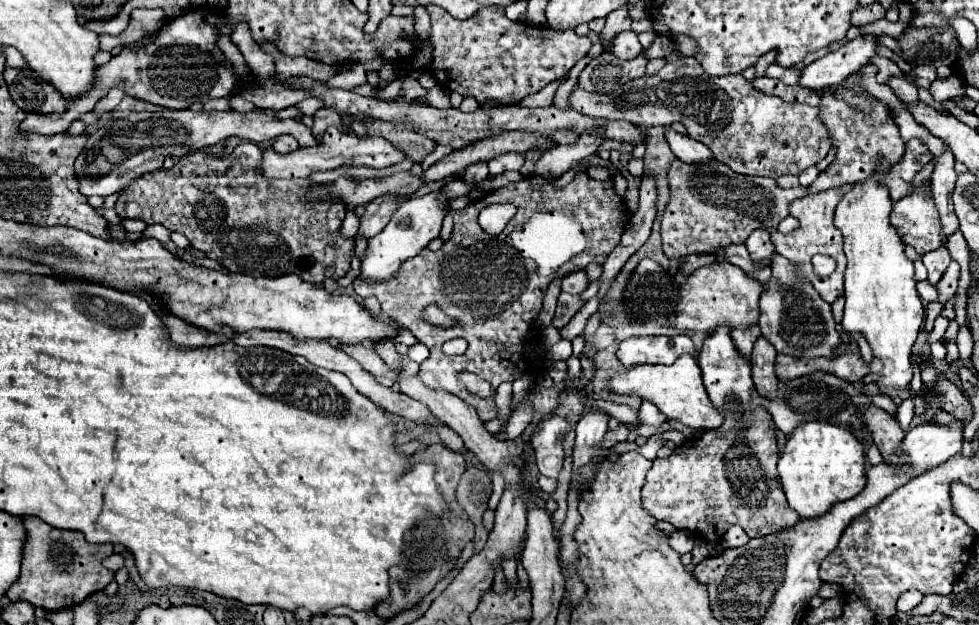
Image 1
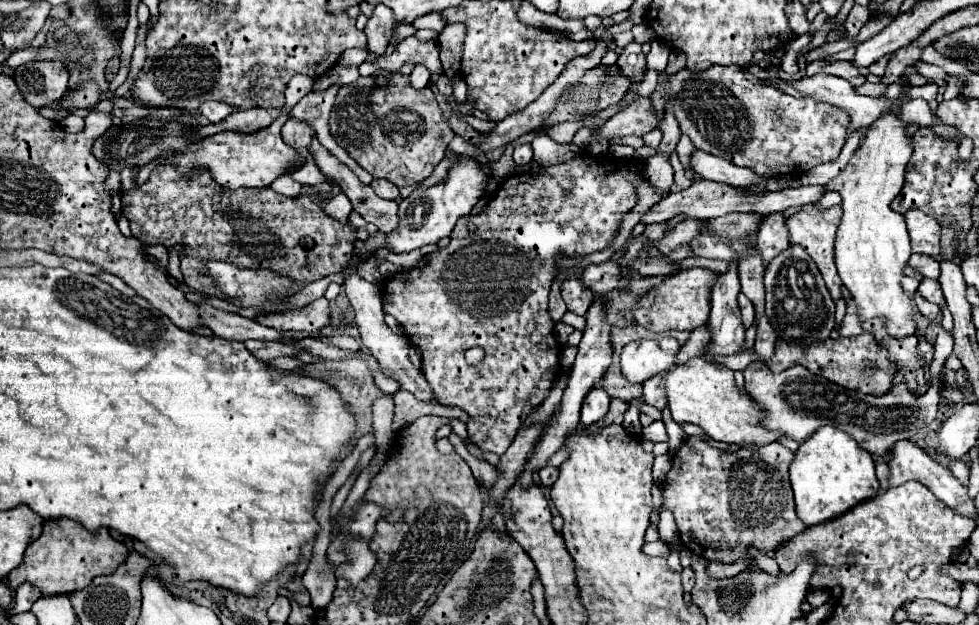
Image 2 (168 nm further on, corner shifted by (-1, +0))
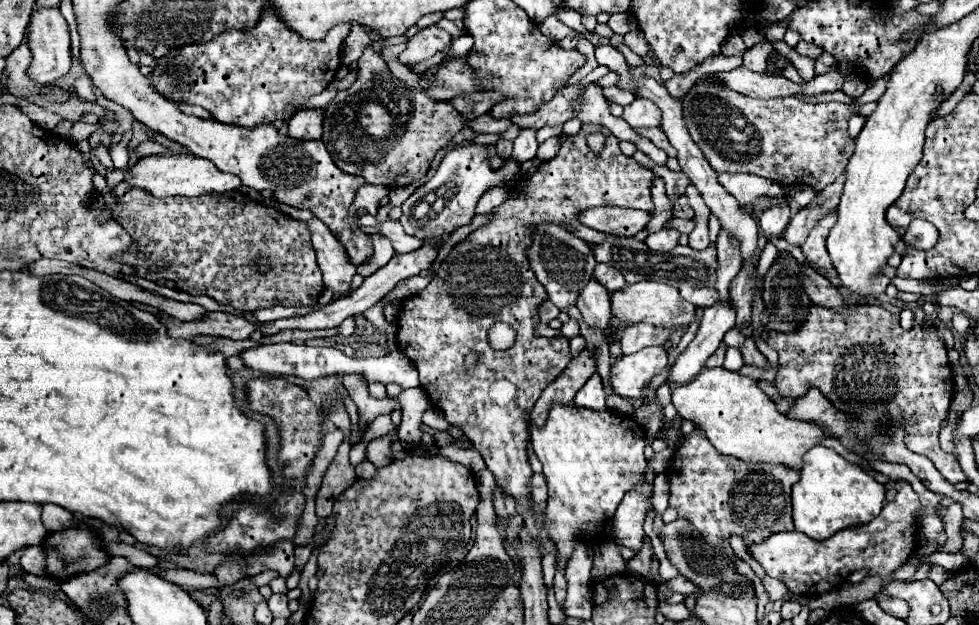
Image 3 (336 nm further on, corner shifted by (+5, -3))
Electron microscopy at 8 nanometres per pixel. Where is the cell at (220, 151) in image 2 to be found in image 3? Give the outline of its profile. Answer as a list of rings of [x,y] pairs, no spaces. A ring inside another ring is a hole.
[[[152,155],[152,157],[142,157],[134,167],[128,169],[124,181],[130,187],[138,187],[148,191],[150,195],[164,199],[170,195],[202,195],[202,193],[224,193],[232,189],[240,189],[242,181],[236,175],[222,173],[216,169],[214,163],[208,159],[196,157],[196,155]]]

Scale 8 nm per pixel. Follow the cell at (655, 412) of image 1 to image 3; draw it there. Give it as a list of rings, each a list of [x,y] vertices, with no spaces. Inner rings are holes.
[[[718,301],[716,305],[704,309],[704,317],[694,341],[686,347],[686,351],[676,359],[666,383],[688,383],[692,381],[704,367],[706,359],[718,349],[722,337],[728,329],[736,325],[736,307],[732,301]]]

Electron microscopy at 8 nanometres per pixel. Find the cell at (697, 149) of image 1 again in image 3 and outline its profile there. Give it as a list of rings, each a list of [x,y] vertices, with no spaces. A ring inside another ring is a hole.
[[[722,173],[718,175],[720,185],[726,187],[728,193],[732,193],[740,205],[754,205],[762,197],[782,197],[786,191],[782,185],[768,181],[758,175],[744,175],[744,173]]]

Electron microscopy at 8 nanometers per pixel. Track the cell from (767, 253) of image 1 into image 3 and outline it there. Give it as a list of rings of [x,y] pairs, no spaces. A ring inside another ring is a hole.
[[[784,199],[784,201],[768,207],[760,215],[760,231],[770,239],[780,237],[788,225],[788,221],[790,221],[790,205],[788,205],[788,199]]]

